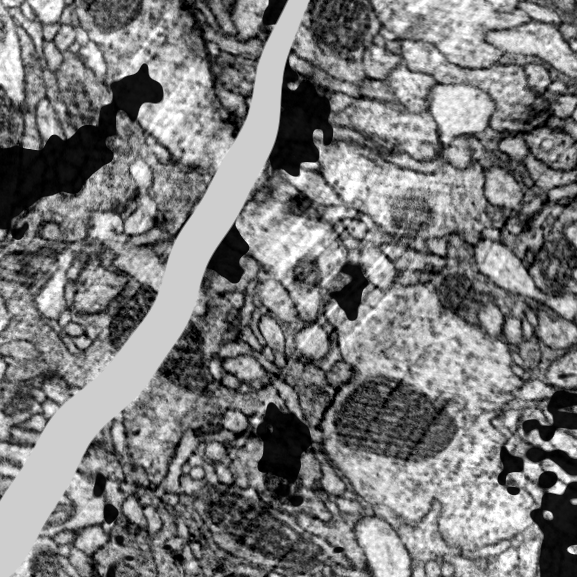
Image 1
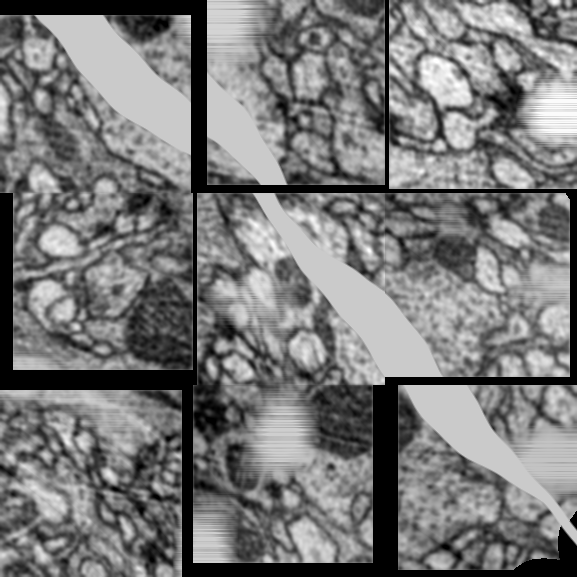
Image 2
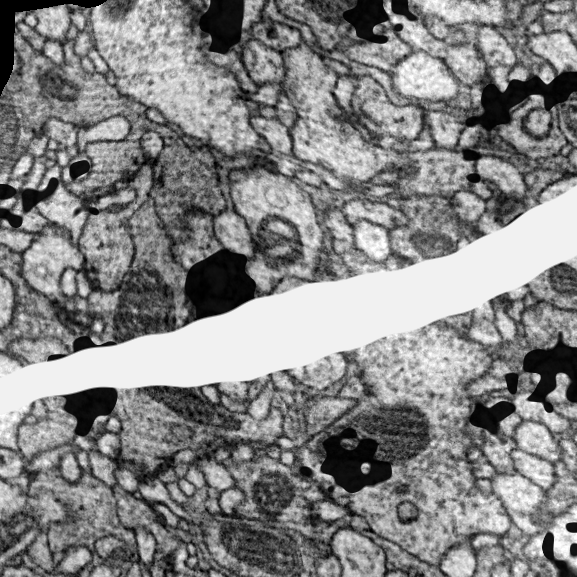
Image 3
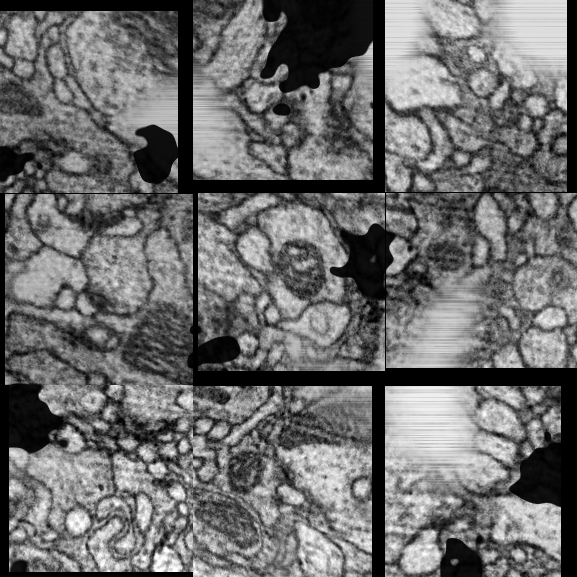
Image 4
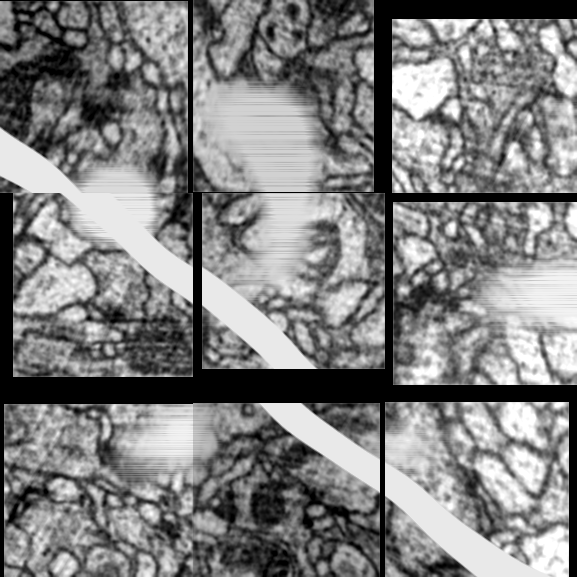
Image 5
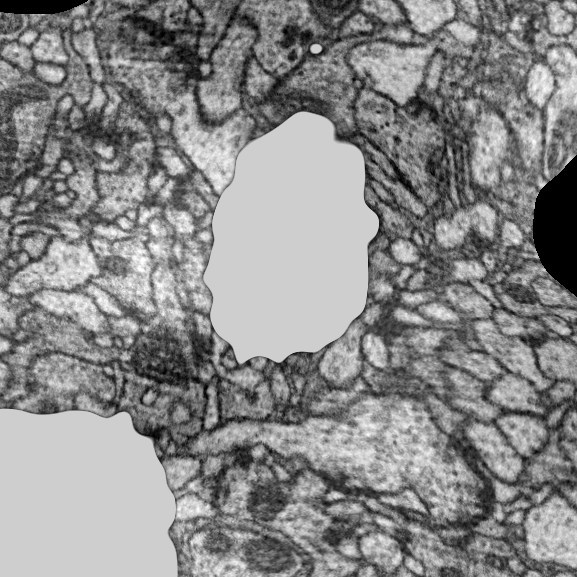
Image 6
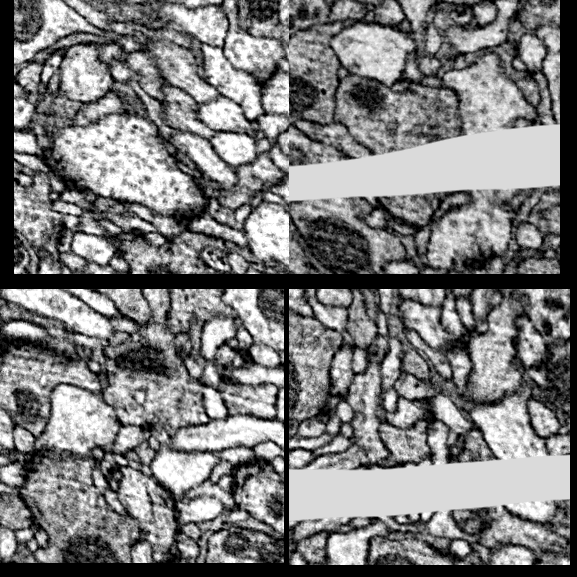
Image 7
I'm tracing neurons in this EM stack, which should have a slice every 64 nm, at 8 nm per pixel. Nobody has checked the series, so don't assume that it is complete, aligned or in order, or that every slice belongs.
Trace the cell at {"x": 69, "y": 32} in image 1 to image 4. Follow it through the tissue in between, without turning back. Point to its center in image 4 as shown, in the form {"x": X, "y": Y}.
{"x": 58, "y": 67}

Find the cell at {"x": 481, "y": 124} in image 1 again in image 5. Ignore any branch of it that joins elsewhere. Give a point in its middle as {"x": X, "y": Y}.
{"x": 419, "y": 89}

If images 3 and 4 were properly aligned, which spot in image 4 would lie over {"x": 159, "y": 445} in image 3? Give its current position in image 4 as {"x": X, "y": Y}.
{"x": 165, "y": 412}

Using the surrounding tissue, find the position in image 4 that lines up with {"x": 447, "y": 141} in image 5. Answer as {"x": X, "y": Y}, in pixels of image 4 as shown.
{"x": 435, "y": 141}

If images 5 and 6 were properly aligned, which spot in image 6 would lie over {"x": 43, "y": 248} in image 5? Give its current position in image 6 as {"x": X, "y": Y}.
{"x": 50, "y": 235}

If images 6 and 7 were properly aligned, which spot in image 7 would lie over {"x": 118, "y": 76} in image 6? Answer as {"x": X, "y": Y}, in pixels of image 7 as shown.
{"x": 398, "y": 321}

